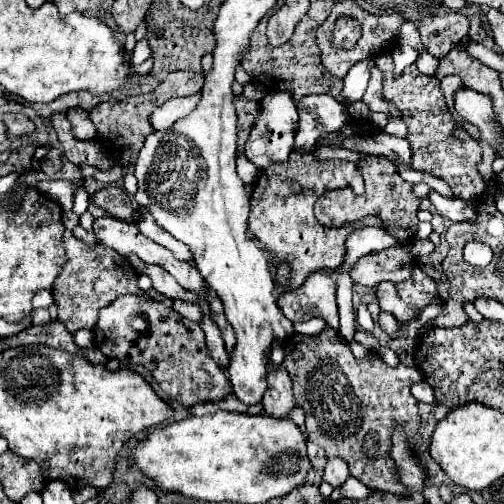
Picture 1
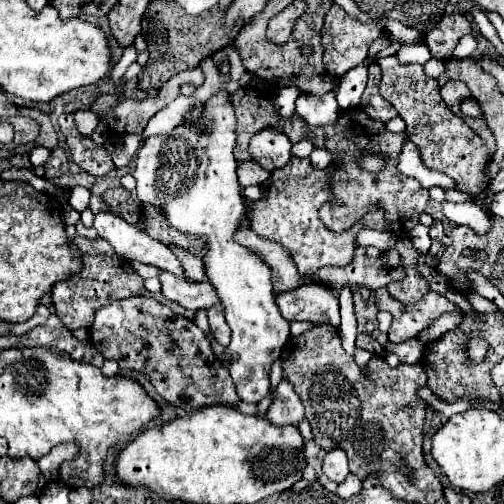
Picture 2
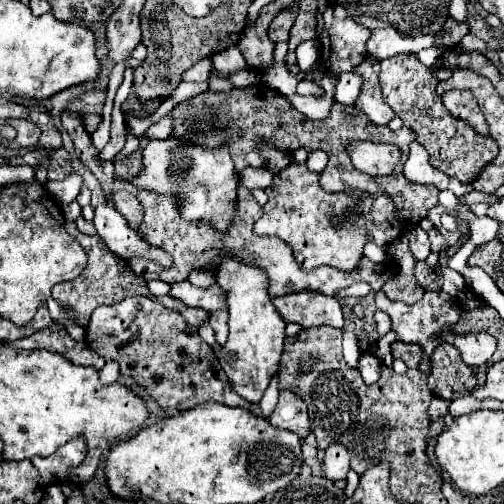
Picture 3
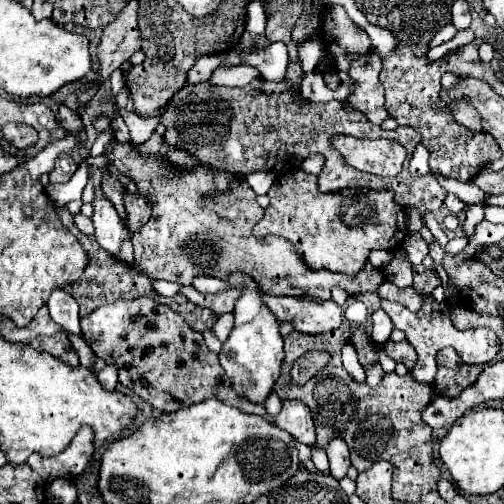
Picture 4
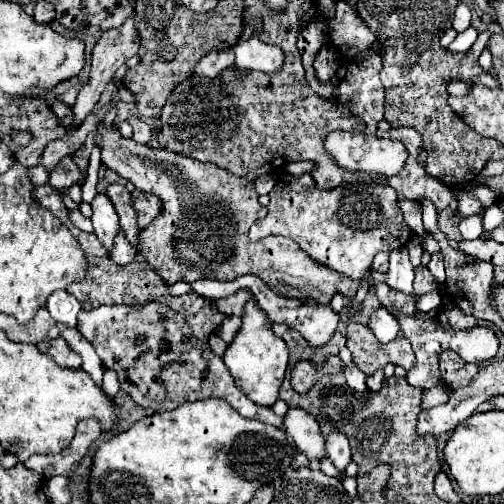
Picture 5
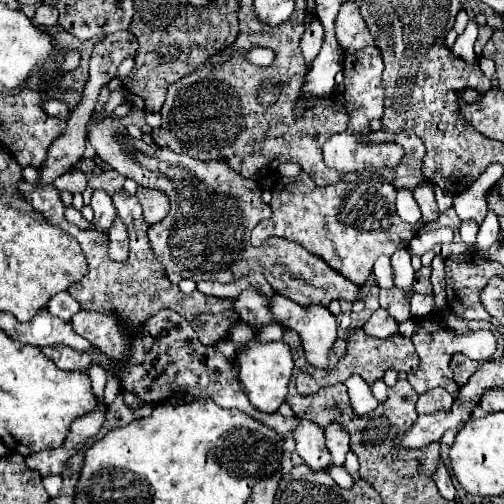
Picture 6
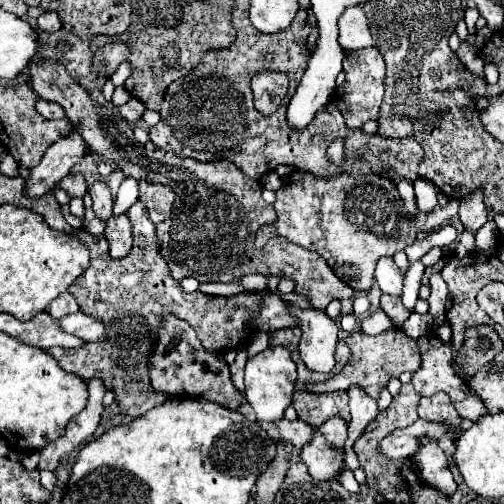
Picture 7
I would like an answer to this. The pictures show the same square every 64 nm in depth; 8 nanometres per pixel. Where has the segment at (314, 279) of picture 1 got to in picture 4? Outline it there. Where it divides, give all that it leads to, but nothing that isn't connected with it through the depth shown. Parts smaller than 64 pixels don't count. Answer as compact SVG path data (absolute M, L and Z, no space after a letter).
M262 292L264 304L276 316L276 320L286 320L294 330L310 336L320 336L324 332L336 330L342 324L342 308L332 300L314 302L310 298L288 298L288 296L268 296Z

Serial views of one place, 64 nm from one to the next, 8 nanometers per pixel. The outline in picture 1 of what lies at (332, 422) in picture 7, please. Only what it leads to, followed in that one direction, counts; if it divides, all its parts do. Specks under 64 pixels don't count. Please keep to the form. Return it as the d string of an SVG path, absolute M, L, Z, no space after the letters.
M328 458L326 468L324 468L324 480L330 482L334 488L344 484L348 478L348 464L346 460L340 458Z

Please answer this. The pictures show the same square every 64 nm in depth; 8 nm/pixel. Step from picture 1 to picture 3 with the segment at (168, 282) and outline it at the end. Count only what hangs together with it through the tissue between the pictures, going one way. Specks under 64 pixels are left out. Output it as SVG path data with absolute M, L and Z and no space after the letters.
M178 282L178 284L170 284L170 286L172 286L170 296L184 300L186 306L202 308L202 310L208 310L208 312L226 310L226 308L228 308L224 290L222 290L220 286L196 288L196 286L190 284L190 282Z

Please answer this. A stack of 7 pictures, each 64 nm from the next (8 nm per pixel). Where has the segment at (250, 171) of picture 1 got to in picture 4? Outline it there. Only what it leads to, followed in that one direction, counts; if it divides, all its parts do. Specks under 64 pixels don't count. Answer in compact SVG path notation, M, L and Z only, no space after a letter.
M254 172L254 174L246 176L246 180L256 194L266 194L270 190L270 186L274 184L274 174L272 172Z

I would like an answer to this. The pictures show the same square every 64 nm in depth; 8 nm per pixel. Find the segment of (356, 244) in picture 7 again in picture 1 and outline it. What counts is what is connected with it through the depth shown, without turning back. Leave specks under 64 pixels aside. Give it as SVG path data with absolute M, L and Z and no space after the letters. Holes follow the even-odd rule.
M292 152L290 158L284 164L274 164L268 170L262 172L258 178L252 198L250 198L250 220L248 220L248 232L258 238L262 248L272 256L272 266L276 268L280 262L288 262L292 268L290 286L278 284L278 294L286 290L300 288L304 280L310 276L310 272L316 270L336 270L346 256L346 238L356 230L364 226L382 226L382 220L378 216L366 216L358 222L346 224L338 230L326 228L314 218L314 204L316 200L338 186L350 186L354 192L364 192L364 182L354 166L354 162L346 160L332 160L332 162L320 162L312 152L300 154ZM292 184L298 184L300 190L294 192Z

